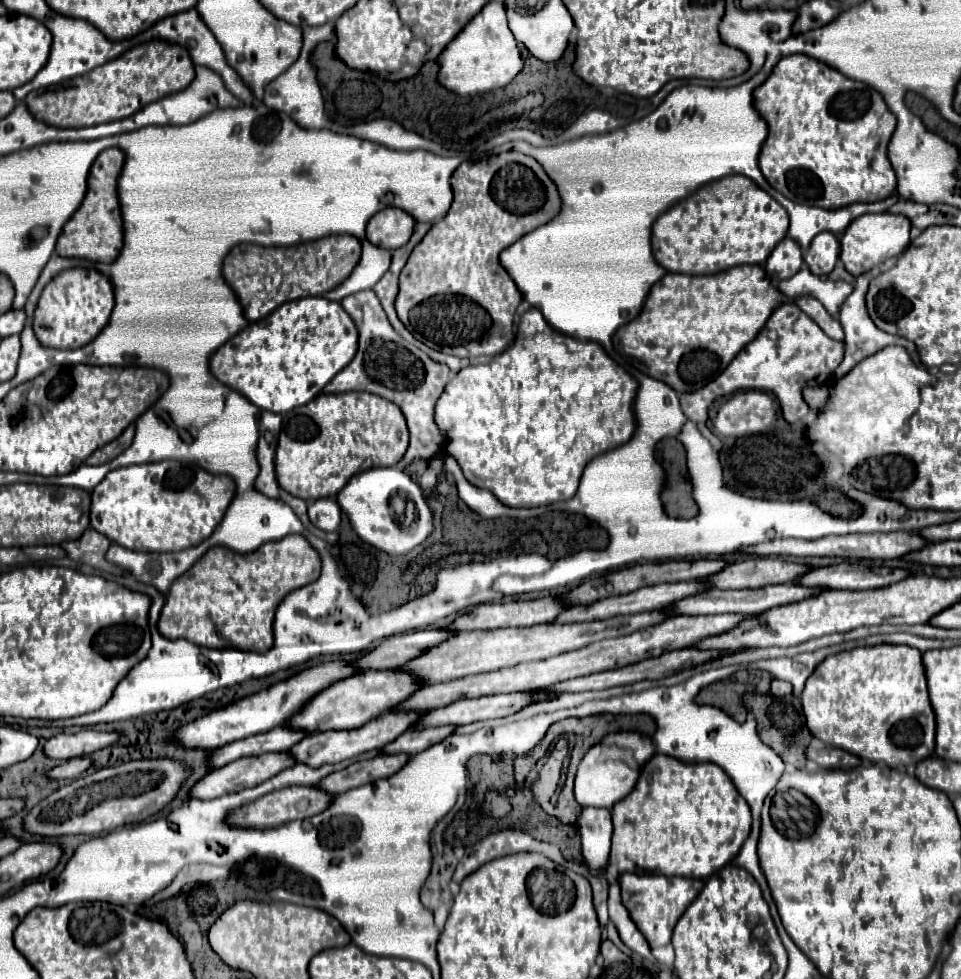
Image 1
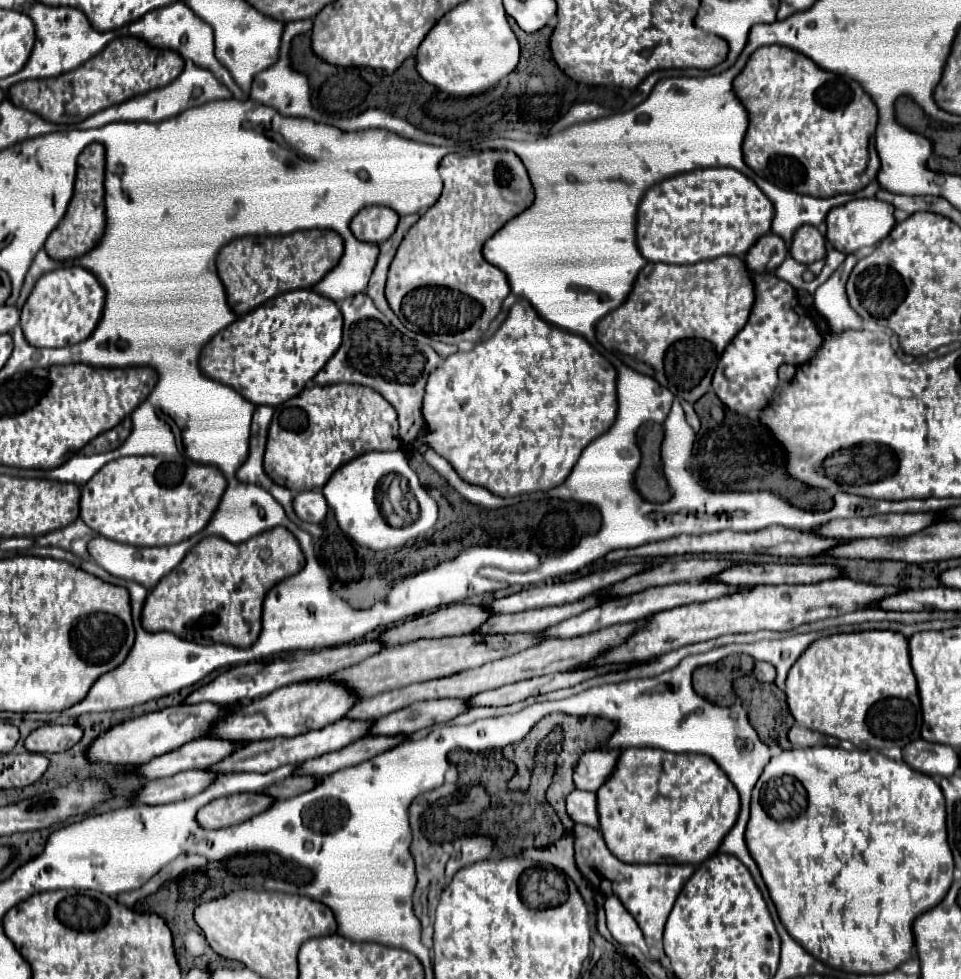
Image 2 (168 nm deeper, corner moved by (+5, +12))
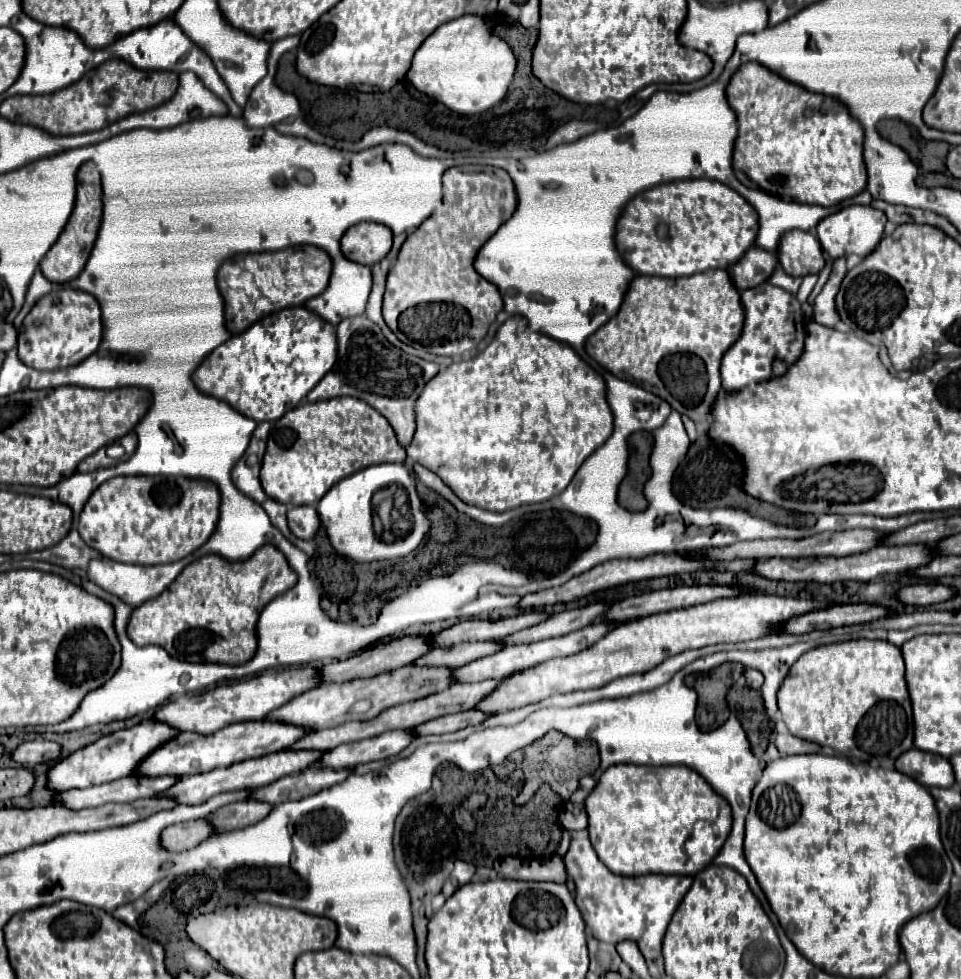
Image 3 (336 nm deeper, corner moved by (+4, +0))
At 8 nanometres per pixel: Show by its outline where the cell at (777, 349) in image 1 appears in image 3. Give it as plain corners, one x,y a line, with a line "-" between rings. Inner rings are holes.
764,282
756,288
742,290
744,306
744,330
742,336
732,344
732,348
722,358
722,388
726,392
738,392
756,382
766,382
772,378
772,362
784,360
794,364
804,350
804,316
798,310
800,302
786,290

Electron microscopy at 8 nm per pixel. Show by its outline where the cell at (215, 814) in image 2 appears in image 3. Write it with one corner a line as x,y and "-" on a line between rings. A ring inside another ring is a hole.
206,818
192,820
192,822
182,822
182,824
168,826
162,832
162,844
172,852
182,852
182,850
188,850
188,848
194,848
194,846
202,844
214,832
216,832
214,826

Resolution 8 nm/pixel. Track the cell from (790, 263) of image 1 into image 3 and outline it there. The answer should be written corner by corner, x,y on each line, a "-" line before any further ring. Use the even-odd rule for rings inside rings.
752,246
752,250
748,250
748,254
744,254
744,258
730,268
730,276
734,286
742,292
766,282
772,276
776,264
778,264
776,254
760,246

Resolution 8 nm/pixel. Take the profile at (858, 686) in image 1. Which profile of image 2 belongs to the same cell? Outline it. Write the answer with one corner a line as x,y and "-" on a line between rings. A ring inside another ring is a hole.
871,630
833,634
815,640
789,670
785,694
789,712
797,724
837,740
849,740
853,744
867,744
869,748
885,750
891,746
903,748
907,742
913,742
921,736
921,702
909,662
909,644
901,632

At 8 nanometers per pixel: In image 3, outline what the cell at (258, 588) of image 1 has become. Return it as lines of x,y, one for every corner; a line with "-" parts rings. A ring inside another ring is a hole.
260,546
250,558
240,560
240,562
230,562
222,556
210,554
202,556
196,562
188,564
180,578
172,582
160,596
146,600
140,604
130,618
128,624
128,636
136,646
148,646
156,644
168,650
172,658
178,660
188,660
188,662
220,662
220,664
244,664
248,662
258,648
258,638
256,638
256,622
262,612
262,608
276,598
278,594
284,594
296,584
298,576
290,568
288,560
284,554
272,546

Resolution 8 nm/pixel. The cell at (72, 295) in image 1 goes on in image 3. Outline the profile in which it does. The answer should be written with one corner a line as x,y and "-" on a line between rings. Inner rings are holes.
60,288
54,290
28,312
22,322
18,334
18,356
20,360
38,370
58,370
66,366
74,366
96,352
102,340
102,318
98,300
76,288

